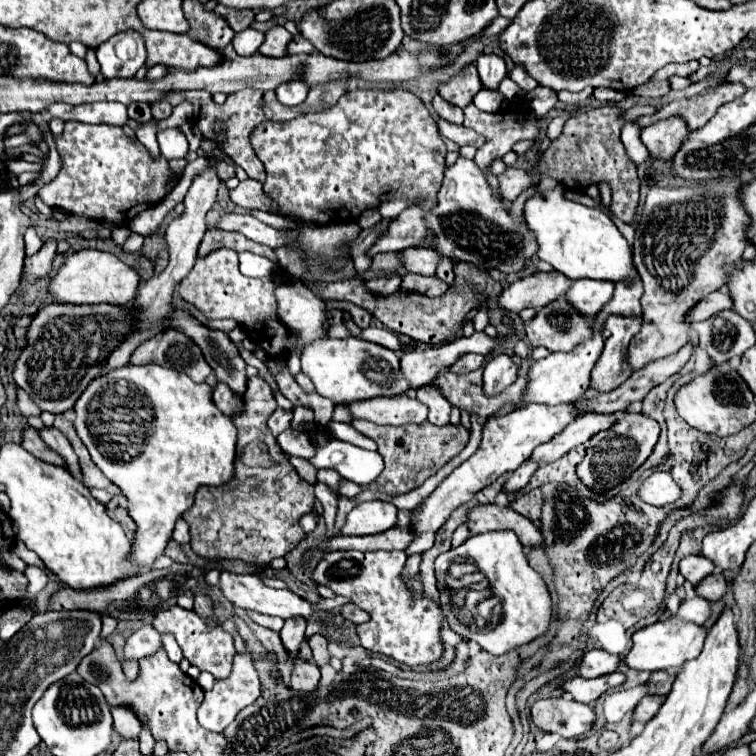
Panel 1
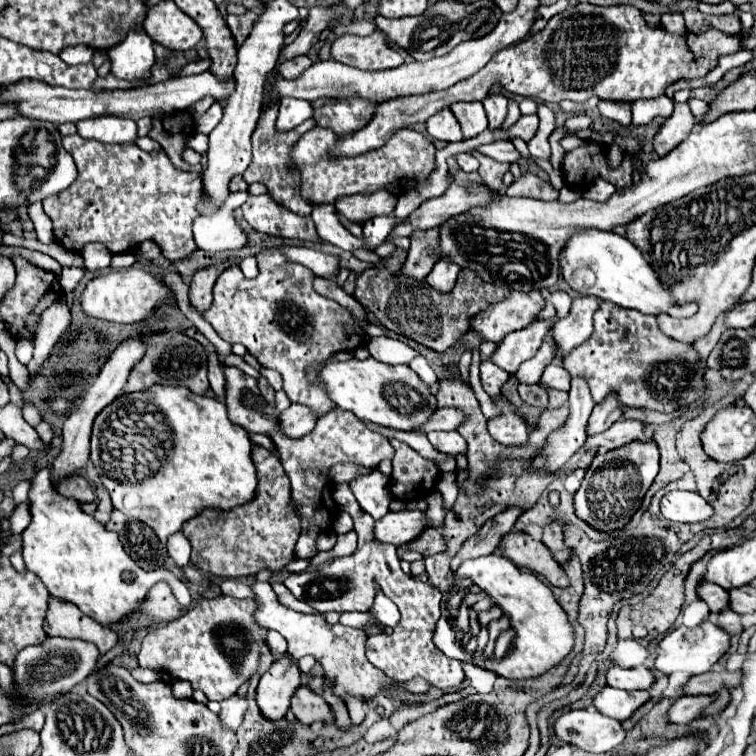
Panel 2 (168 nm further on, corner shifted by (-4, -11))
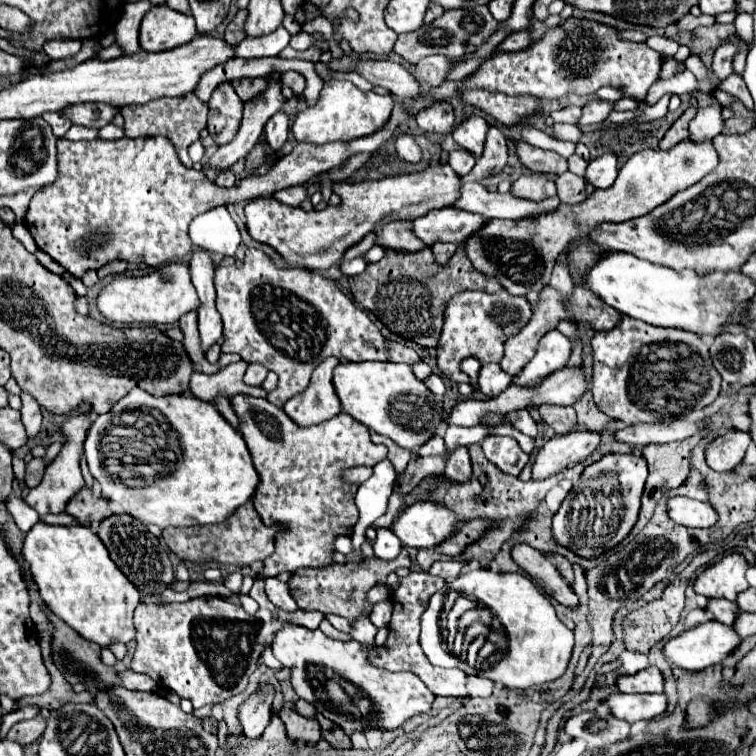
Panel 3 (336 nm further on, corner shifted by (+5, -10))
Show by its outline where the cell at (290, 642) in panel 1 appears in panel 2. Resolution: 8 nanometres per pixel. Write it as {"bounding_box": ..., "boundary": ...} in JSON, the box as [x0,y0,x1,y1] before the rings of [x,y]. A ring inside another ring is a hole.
{"bounding_box":[257,655,301,719],"boundary":[[[281,655],[267,673],[263,673],[257,687],[257,705],[267,719],[281,719],[293,697],[293,691],[301,685],[301,671],[295,659]]]}

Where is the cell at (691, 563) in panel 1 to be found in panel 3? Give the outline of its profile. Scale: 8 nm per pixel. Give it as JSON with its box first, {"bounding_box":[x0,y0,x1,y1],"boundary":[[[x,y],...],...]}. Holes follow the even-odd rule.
{"bounding_box":[706,598,740,626],"boundary":[[[724,598],[720,600],[710,600],[708,606],[706,606],[714,618],[726,626],[734,626],[736,622],[736,614],[740,614],[740,608],[736,606],[736,602],[726,602]]]}

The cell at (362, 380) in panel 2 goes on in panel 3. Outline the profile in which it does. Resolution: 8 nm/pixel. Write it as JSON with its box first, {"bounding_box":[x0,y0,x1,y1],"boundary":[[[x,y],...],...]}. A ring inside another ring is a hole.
{"bounding_box":[334,362,444,448],"boundary":[[[346,362],[338,364],[334,368],[334,388],[342,402],[342,410],[350,414],[354,420],[362,422],[376,434],[388,436],[402,448],[418,448],[428,438],[432,438],[438,430],[438,426],[444,422],[444,406],[442,400],[436,400],[436,396],[426,388],[424,382],[420,382],[412,368],[408,364],[394,364],[394,362]]]}

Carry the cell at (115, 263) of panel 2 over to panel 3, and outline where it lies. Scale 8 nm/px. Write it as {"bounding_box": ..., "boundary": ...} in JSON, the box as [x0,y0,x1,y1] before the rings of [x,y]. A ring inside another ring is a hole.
{"bounding_box":[98,260,126,280],"boundary":[[[116,260],[116,262],[110,262],[110,264],[106,264],[106,266],[102,266],[100,270],[98,270],[98,278],[102,280],[102,278],[106,278],[106,276],[118,276],[118,274],[122,274],[124,270],[126,270],[126,262],[120,262],[120,260]]]}

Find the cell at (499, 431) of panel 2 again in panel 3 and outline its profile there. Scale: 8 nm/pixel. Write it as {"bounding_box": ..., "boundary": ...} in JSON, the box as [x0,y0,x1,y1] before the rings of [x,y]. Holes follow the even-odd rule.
{"bounding_box":[482,436,530,476],"boundary":[[[486,436],[482,442],[482,450],[492,464],[496,464],[504,474],[512,476],[518,476],[530,462],[530,456],[524,454],[518,442],[508,436]]]}

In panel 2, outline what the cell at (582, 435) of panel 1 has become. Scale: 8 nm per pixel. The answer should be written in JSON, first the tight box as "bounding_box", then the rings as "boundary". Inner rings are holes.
{"bounding_box":[583,419,643,449],"boundary":[[[621,419],[617,423],[613,423],[613,427],[609,427],[609,431],[603,431],[601,435],[591,435],[587,437],[587,441],[583,443],[583,449],[617,449],[623,447],[629,441],[635,441],[643,437],[643,425],[641,421],[633,421],[633,419]]]}

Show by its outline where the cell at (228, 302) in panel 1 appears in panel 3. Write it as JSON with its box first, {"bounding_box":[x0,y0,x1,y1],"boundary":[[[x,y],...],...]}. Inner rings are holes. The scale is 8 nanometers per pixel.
{"bounding_box":[214,248,388,408],"boundary":[[[250,248],[240,268],[218,266],[214,284],[216,284],[216,308],[222,316],[224,338],[226,338],[222,342],[222,352],[236,352],[242,358],[254,358],[256,362],[262,362],[268,370],[276,372],[278,386],[274,392],[266,396],[266,400],[276,404],[278,408],[282,408],[288,398],[306,390],[312,370],[328,356],[346,358],[350,362],[388,360],[388,340],[380,334],[380,330],[374,326],[368,314],[360,310],[346,294],[340,292],[336,280],[330,276],[296,268],[290,270],[276,268],[266,254]]]}

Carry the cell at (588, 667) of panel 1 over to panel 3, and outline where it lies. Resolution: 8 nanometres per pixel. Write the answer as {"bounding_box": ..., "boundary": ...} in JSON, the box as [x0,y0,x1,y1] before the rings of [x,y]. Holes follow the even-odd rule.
{"bounding_box":[616,666,664,692],"boundary":[[[650,666],[634,676],[620,676],[616,688],[620,692],[664,692],[664,676],[658,668]]]}

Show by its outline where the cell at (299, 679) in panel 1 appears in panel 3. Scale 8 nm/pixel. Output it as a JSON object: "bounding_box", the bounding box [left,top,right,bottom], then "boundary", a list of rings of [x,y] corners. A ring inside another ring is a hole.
{"bounding_box":[280,706,320,744],"boundary":[[[284,706],[280,712],[280,718],[286,726],[286,734],[292,742],[302,740],[304,744],[318,744],[320,740],[320,726],[316,720],[308,720],[300,716],[296,710]]]}

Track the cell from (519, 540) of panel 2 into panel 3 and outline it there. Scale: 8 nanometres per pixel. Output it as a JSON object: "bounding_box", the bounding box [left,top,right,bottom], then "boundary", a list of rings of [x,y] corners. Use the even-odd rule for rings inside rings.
{"bounding_box":[512,544,578,608],"boundary":[[[518,544],[512,548],[512,558],[556,602],[560,602],[568,608],[578,606],[578,596],[566,584],[566,580],[560,576],[560,572],[556,570],[556,566],[552,564],[552,560],[546,554],[532,550],[532,546]]]}

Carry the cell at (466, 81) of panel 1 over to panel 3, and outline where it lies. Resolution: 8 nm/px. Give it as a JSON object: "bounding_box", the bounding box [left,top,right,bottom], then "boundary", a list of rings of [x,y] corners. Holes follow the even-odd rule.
{"bounding_box":[454,116,488,158],"boundary":[[[470,116],[468,120],[464,120],[456,130],[454,130],[454,140],[460,148],[472,152],[476,158],[480,158],[480,154],[484,152],[484,138],[488,132],[488,124],[484,118],[480,116]]]}

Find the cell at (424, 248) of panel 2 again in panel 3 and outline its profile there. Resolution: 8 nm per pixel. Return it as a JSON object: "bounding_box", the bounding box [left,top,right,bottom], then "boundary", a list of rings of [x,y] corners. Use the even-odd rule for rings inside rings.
{"bounding_box":[414,208,490,246],"boundary":[[[442,208],[432,210],[422,218],[416,218],[414,232],[418,238],[422,238],[428,246],[434,242],[454,242],[460,244],[468,234],[476,234],[484,222],[490,222],[490,218],[484,218],[480,214],[468,214],[464,210],[456,208]]]}

